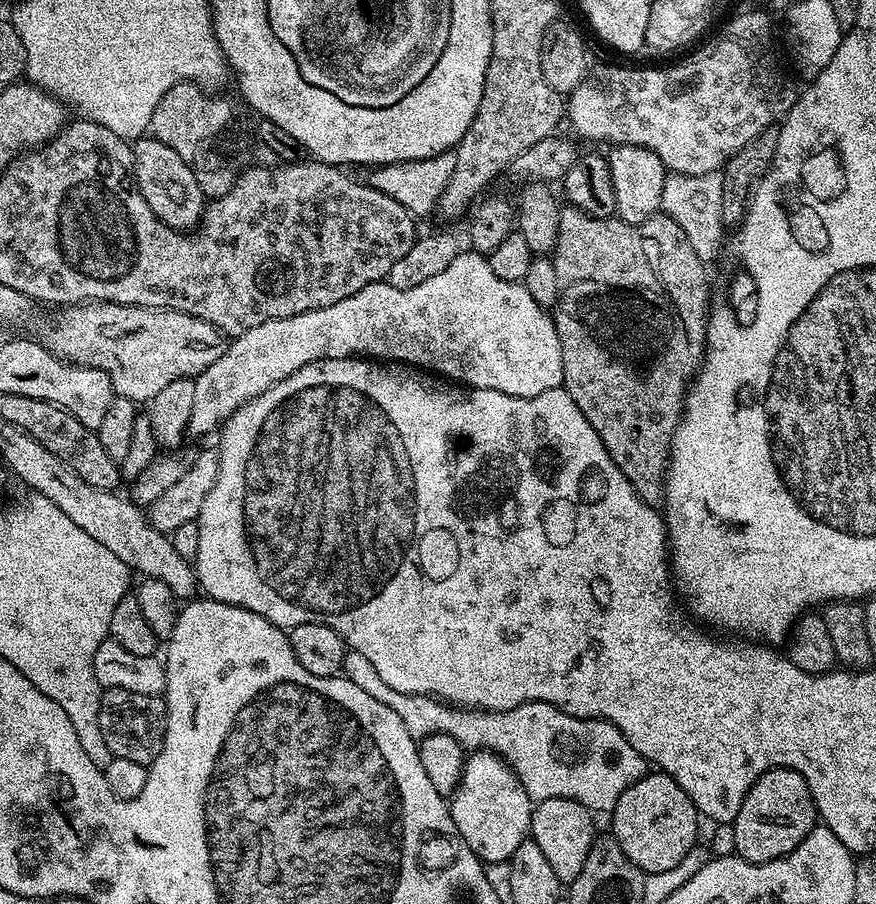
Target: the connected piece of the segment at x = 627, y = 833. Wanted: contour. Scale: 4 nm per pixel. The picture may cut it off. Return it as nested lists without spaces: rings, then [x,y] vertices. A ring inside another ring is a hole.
[[[659,770],[649,771],[620,795],[610,819],[610,832],[616,837],[618,846],[622,846],[626,858],[646,874],[673,869],[698,844],[696,831],[701,821],[694,802],[672,776]]]

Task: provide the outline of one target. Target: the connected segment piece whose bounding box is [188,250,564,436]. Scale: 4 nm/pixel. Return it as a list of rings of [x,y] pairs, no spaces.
[[[462,250],[446,270],[410,290],[398,290],[387,282],[371,284],[358,290],[358,294],[350,294],[350,298],[342,298],[342,302],[334,302],[334,306],[262,322],[262,326],[254,326],[254,330],[235,337],[225,347],[222,358],[195,377],[194,410],[188,432],[196,436],[215,433],[242,405],[257,400],[270,386],[290,378],[294,370],[302,370],[302,366],[310,362],[338,358],[401,360],[404,363],[401,365],[439,374],[469,388],[498,390],[522,398],[537,396],[564,383],[562,346],[558,342],[555,319],[534,302],[522,282],[498,278],[481,253]]]

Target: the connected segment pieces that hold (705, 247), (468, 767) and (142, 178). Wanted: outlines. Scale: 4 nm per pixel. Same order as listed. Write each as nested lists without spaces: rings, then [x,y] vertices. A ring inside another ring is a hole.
[[[669,173],[664,179],[661,211],[671,217],[694,248],[700,260],[710,262],[720,248],[724,223],[722,216],[722,194],[724,193],[723,173],[688,176]]]
[[[476,750],[464,761],[464,773],[460,785],[456,787],[450,800],[450,811],[454,818],[454,826],[458,826],[460,837],[472,855],[481,861],[489,860],[492,864],[503,865],[512,859],[514,850],[529,835],[532,827],[533,801],[529,800],[526,790],[520,784],[520,779],[515,772],[504,763],[501,757],[487,750]]]
[[[140,138],[132,144],[132,157],[136,171],[136,185],[140,188],[142,198],[166,226],[176,232],[187,233],[199,225],[200,217],[204,215],[206,197],[202,186],[198,186],[198,178],[194,178],[194,170],[182,162],[175,150],[170,150],[166,142],[155,138]]]

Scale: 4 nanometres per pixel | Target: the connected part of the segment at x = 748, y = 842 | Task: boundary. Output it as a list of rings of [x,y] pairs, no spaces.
[[[772,768],[754,782],[731,823],[735,855],[751,864],[777,860],[794,851],[817,824],[816,803],[802,774],[789,768]]]

